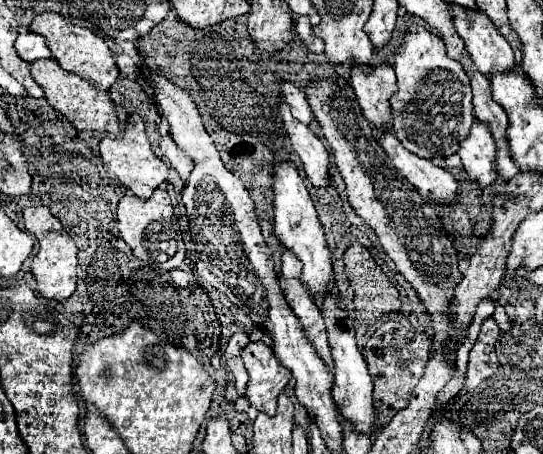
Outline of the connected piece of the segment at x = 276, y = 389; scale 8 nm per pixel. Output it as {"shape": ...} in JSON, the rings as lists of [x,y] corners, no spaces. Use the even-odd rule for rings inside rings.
{"shape":[[[262,342],[246,344],[242,348],[242,362],[250,376],[246,398],[258,412],[272,416],[276,412],[276,398],[292,374],[272,356],[272,348]]]}

